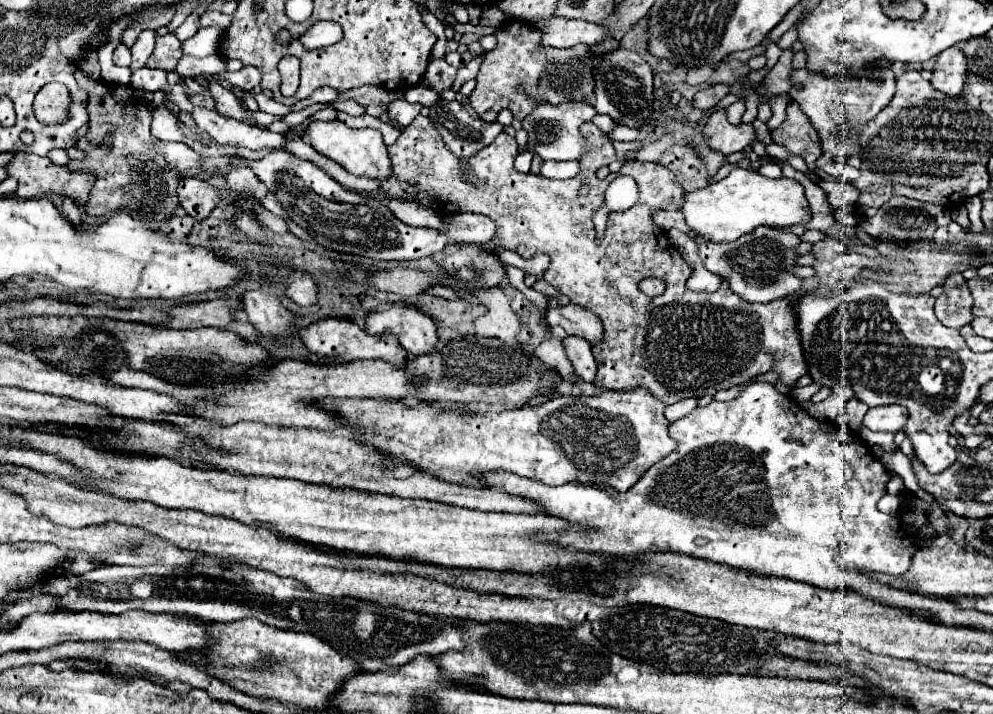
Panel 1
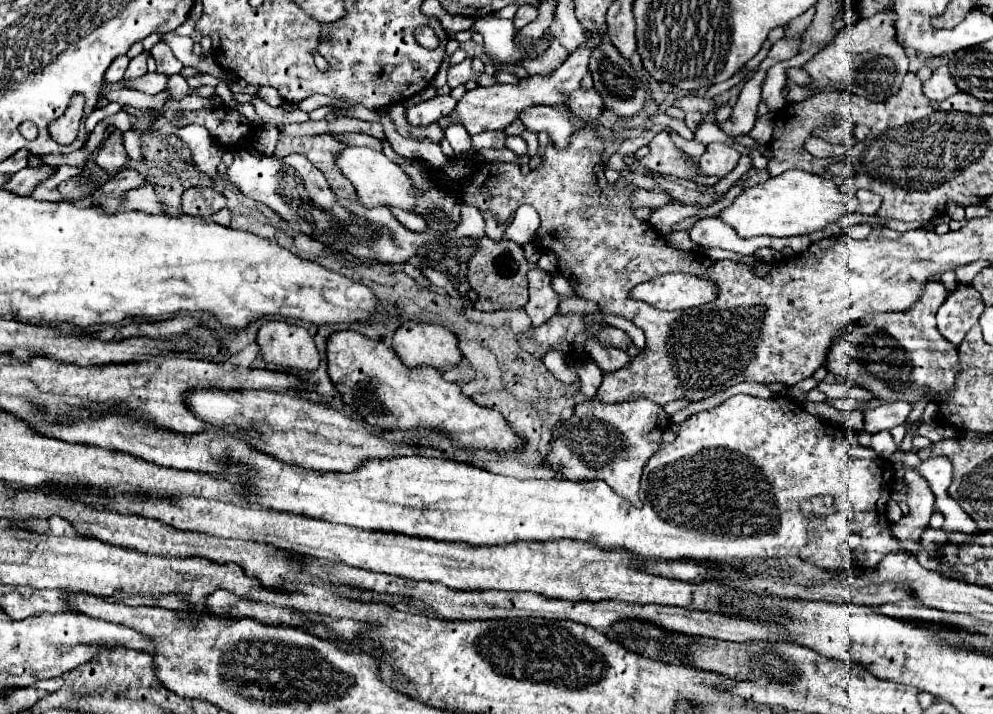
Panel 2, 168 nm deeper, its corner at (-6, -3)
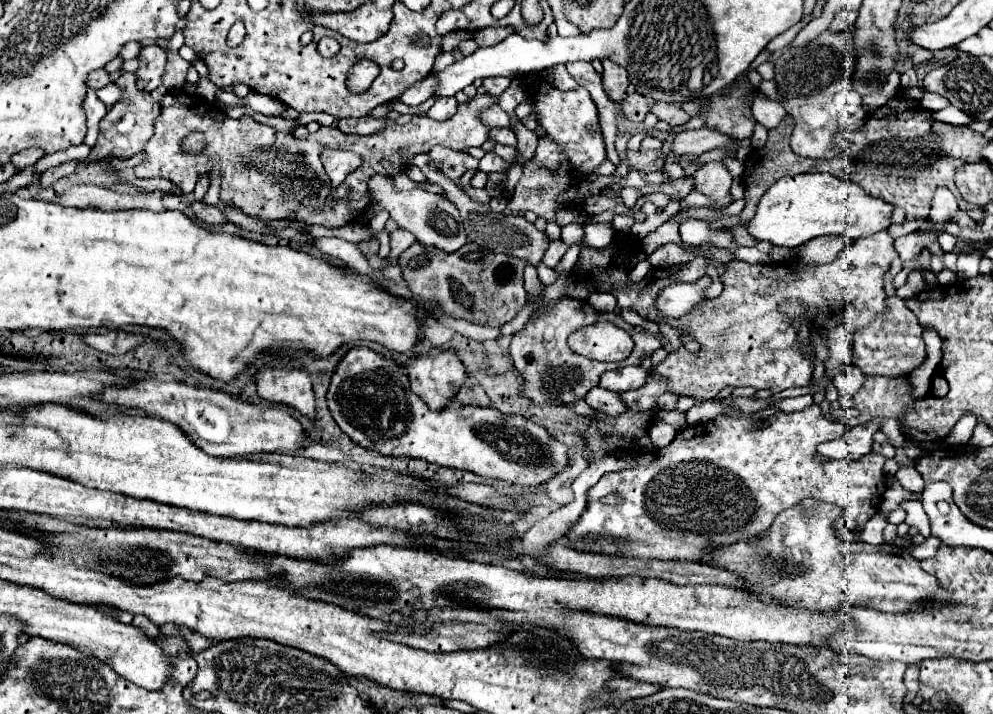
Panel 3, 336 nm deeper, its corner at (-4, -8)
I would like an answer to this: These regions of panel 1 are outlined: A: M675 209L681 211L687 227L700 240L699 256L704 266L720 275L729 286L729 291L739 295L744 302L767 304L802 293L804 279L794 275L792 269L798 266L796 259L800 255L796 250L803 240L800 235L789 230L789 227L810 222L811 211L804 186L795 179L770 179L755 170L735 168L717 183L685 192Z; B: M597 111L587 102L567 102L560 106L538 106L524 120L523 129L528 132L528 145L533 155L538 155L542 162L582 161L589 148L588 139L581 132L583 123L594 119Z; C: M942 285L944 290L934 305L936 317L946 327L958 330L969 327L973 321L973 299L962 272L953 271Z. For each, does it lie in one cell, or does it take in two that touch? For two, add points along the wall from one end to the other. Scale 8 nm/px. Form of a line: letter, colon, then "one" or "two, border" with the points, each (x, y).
A: two, border (788, 228), (759, 225), (730, 241), (713, 242), (699, 239)
B: one
C: one

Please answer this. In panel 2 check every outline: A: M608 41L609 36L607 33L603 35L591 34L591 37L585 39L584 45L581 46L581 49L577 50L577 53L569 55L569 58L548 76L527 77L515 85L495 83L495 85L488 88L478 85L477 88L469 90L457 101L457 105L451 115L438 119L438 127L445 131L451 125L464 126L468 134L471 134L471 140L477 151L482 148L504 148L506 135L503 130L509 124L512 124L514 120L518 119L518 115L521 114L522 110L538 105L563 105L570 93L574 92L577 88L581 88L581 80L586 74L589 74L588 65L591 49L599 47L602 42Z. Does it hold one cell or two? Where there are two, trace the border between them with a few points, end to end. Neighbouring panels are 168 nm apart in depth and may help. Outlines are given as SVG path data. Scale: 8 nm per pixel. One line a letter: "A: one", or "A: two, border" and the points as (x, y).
A: two, border (502, 131), (485, 130), (471, 136)

